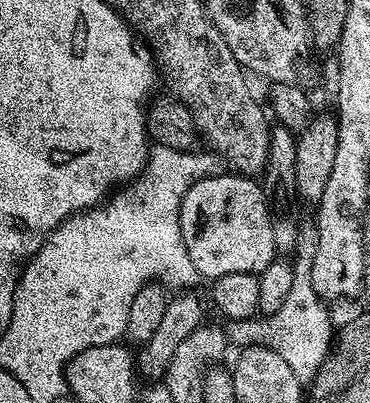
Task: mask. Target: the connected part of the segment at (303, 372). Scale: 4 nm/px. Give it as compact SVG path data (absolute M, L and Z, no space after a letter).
M312 227L300 229L293 251L294 276L291 291L281 311L268 315L257 314L249 319L230 320L226 323L226 343L244 350L250 346L270 347L277 352L293 371L301 384L309 384L324 363L325 356L334 345L335 324L331 322L328 305L319 297L312 284L313 256L316 255L316 236Z

